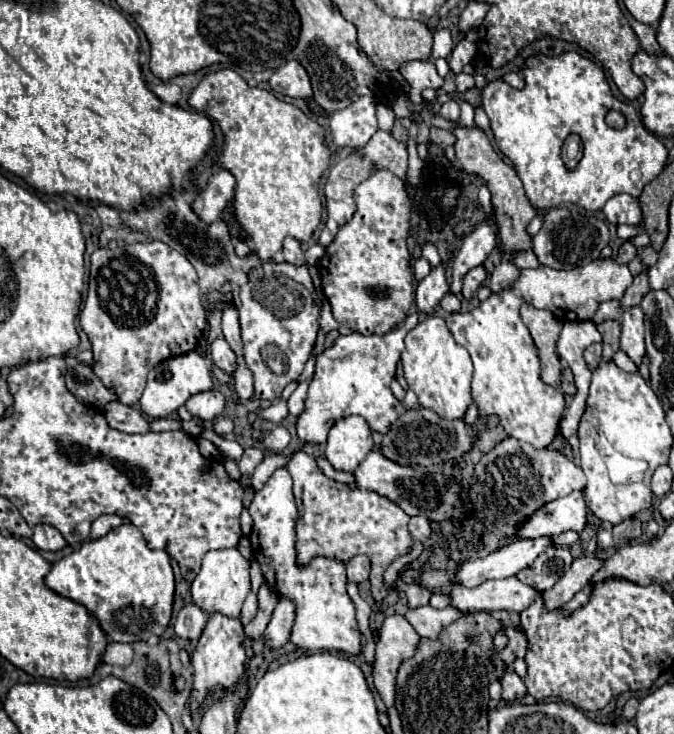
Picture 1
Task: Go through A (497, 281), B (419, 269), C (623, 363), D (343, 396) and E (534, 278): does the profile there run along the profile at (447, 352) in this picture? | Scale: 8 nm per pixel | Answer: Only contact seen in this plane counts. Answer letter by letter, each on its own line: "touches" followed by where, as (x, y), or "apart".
A: apart
B: apart
C: apart
D: touches (403, 340)
E: touches (468, 354)

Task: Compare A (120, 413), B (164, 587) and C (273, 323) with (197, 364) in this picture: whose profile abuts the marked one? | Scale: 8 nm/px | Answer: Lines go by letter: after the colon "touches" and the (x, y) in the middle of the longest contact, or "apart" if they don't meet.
A: touches (142, 413)
B: apart
C: apart

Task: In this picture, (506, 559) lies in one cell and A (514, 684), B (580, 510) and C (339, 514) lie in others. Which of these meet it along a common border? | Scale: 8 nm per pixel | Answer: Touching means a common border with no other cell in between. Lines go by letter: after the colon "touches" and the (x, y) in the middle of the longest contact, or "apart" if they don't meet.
A: apart
B: touches (534, 537)
C: apart

